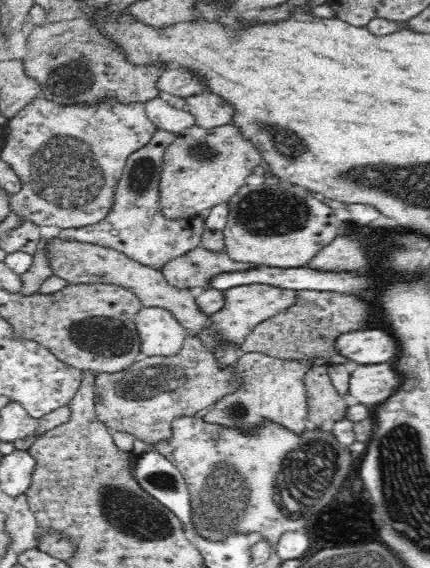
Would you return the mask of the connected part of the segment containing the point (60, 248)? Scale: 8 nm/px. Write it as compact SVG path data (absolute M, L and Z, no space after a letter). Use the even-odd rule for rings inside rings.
M55 237L48 240L47 249L48 260L51 260L49 265L54 274L64 278L68 283L101 283L121 286L137 295L142 306L166 308L172 312L188 332L199 334L205 329L214 331L214 322L210 320L211 314L205 314L200 309L196 302L196 292L169 284L162 271L144 266L122 252L100 247L97 244L65 241Z

